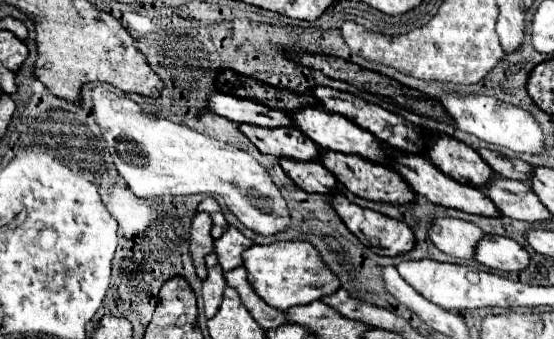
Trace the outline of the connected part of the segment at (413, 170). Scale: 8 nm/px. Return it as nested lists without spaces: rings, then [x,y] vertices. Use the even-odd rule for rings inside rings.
[[[393,151],[393,159],[389,161],[389,167],[391,167],[393,171],[401,173],[415,193],[427,197],[427,199],[429,199],[431,203],[435,203],[435,205],[443,205],[443,207],[459,209],[459,211],[473,213],[473,215],[483,215],[483,217],[501,217],[501,215],[503,215],[501,211],[497,211],[497,207],[493,205],[493,201],[491,201],[483,191],[453,181],[451,177],[443,175],[433,163],[429,163],[423,155],[405,155],[405,153]]]

